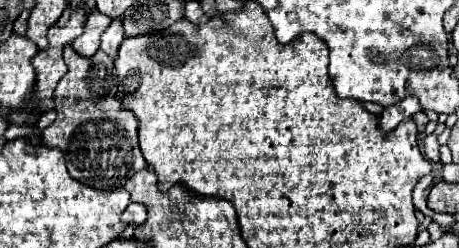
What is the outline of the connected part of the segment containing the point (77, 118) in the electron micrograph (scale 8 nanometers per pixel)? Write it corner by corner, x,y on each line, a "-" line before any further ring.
64,46
64,62
68,66
68,72
54,90
56,120
42,132
42,142
48,148
60,148
64,152
70,176
80,180
82,184
88,184
98,190
120,188
124,186
126,178
146,168
146,160
138,146
138,120
132,112
122,110
120,102
116,100
118,76
114,70
114,60
108,54
102,54
102,50
98,50
90,58
82,58
74,52
72,46

